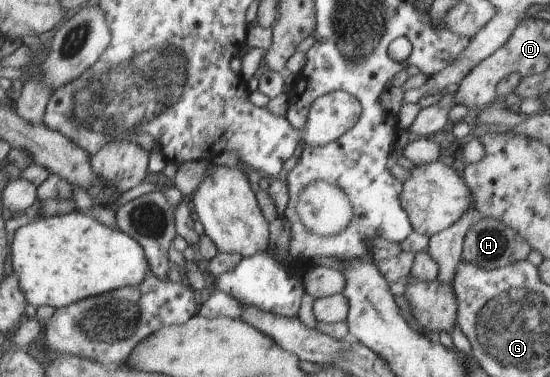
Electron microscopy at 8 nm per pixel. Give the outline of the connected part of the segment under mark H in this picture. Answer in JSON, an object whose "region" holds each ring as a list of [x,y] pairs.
{"region":[[[481,218],[467,228],[461,262],[492,270],[527,259],[530,246],[514,229],[495,218]]]}

